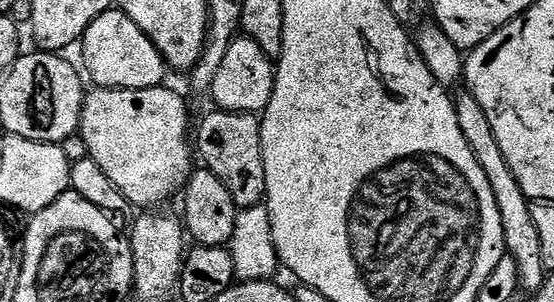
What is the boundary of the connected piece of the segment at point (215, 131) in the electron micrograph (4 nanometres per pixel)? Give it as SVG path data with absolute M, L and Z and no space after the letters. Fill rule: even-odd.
M214 112L199 125L197 153L203 156L202 164L213 171L221 183L225 183L225 188L229 195L233 195L233 203L239 210L264 204L267 188L265 159L261 151L260 118L254 113Z

